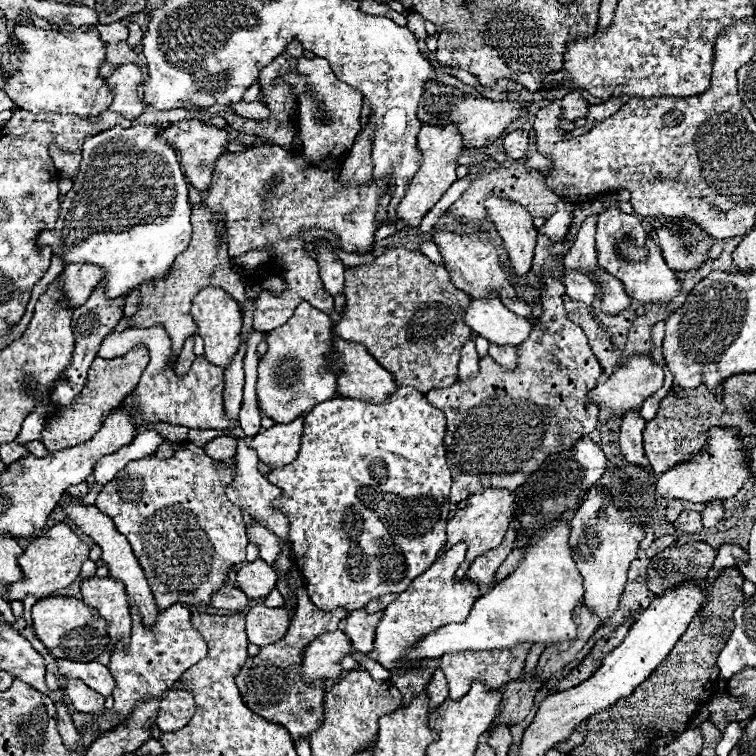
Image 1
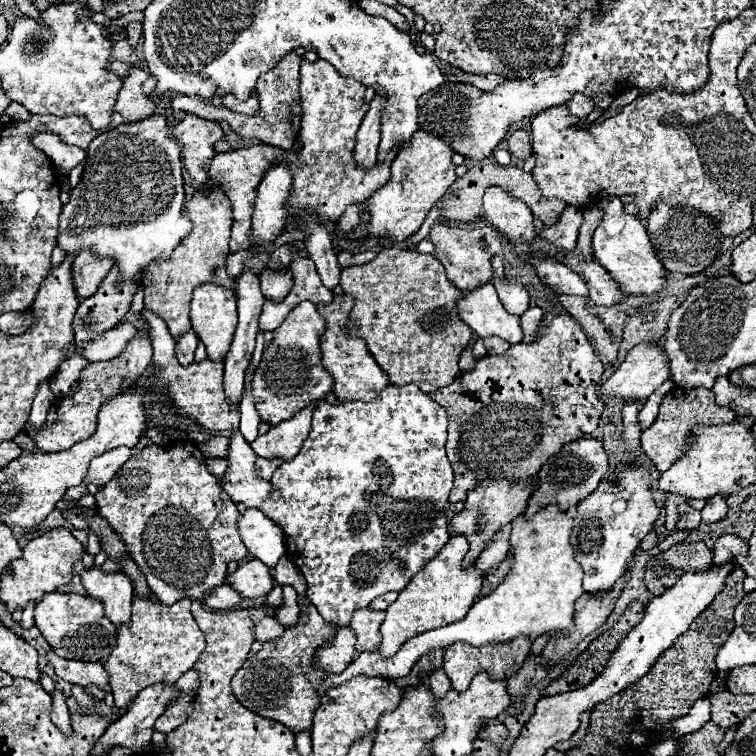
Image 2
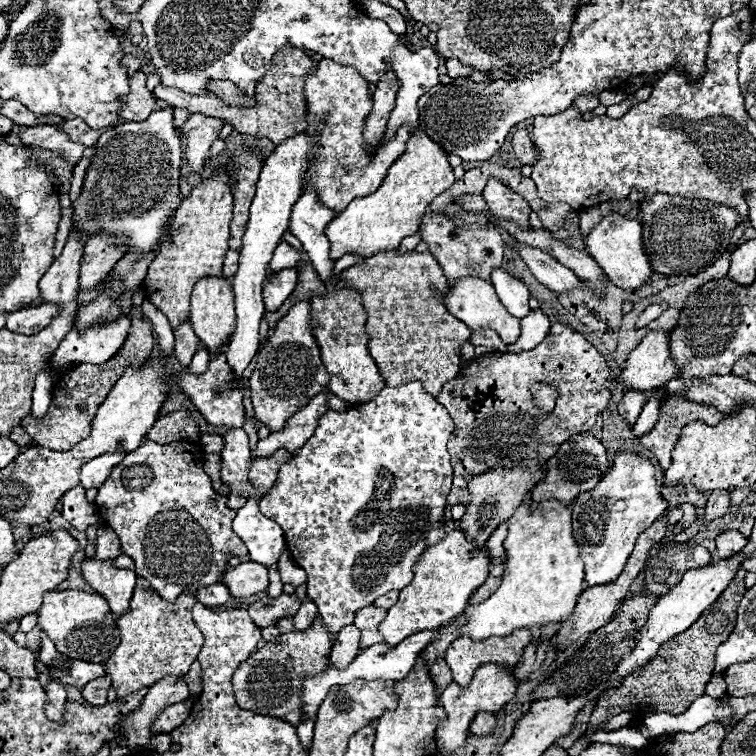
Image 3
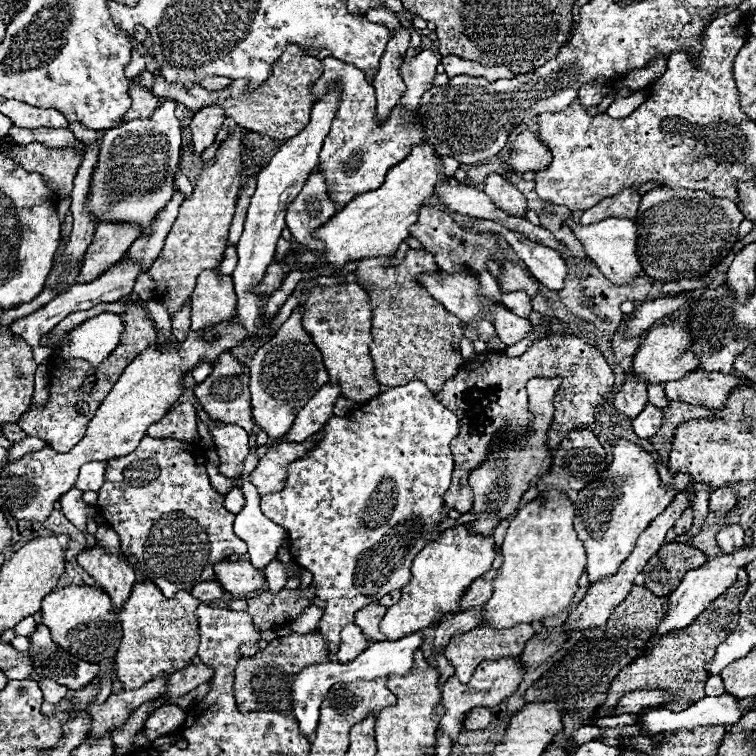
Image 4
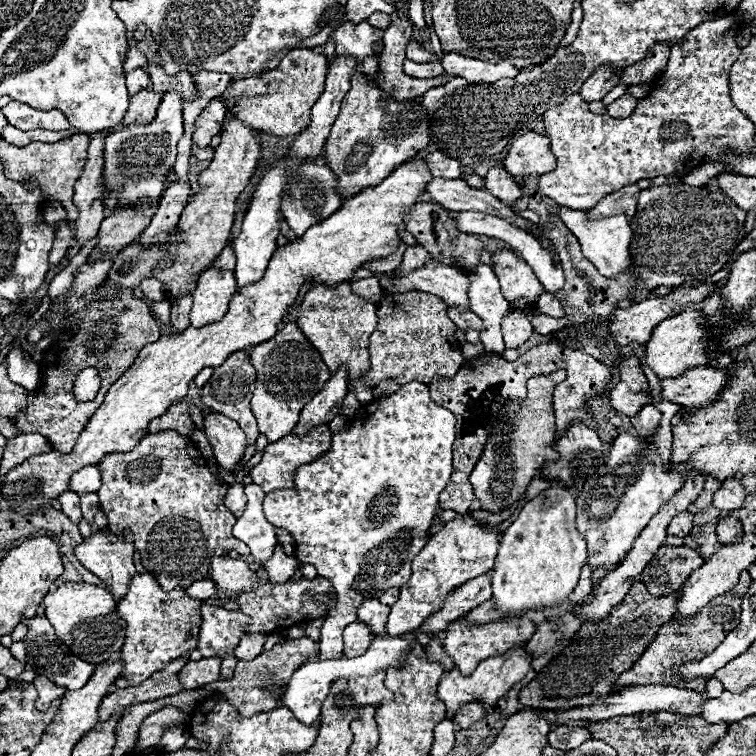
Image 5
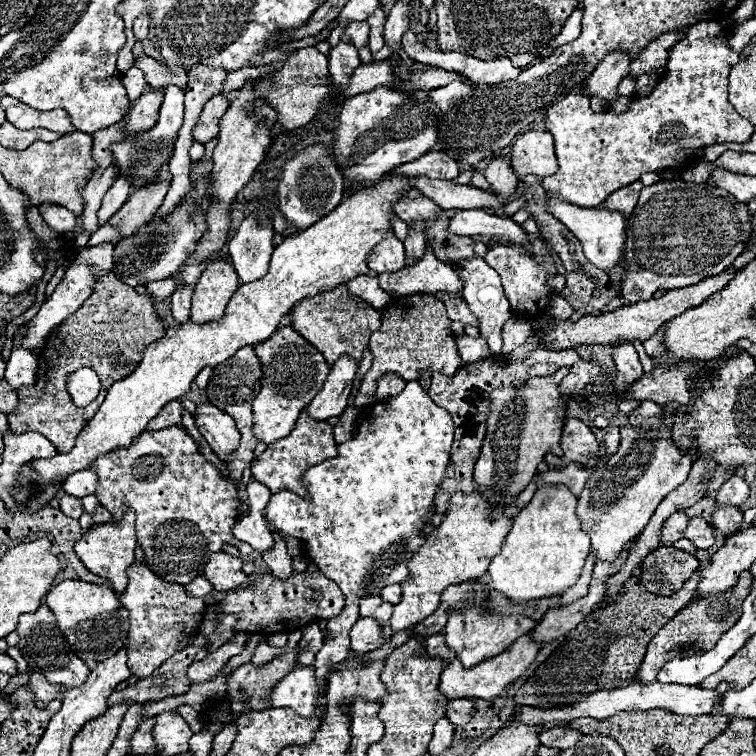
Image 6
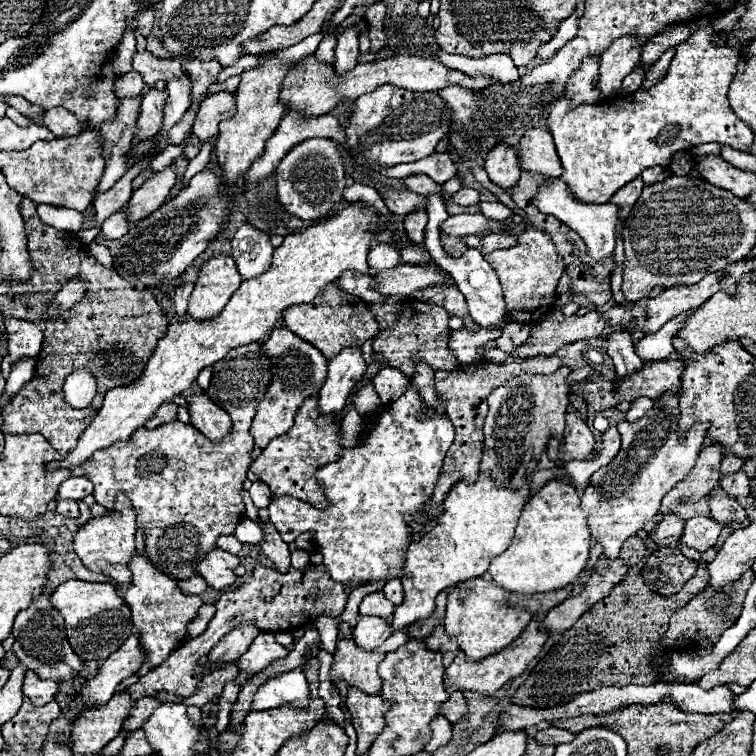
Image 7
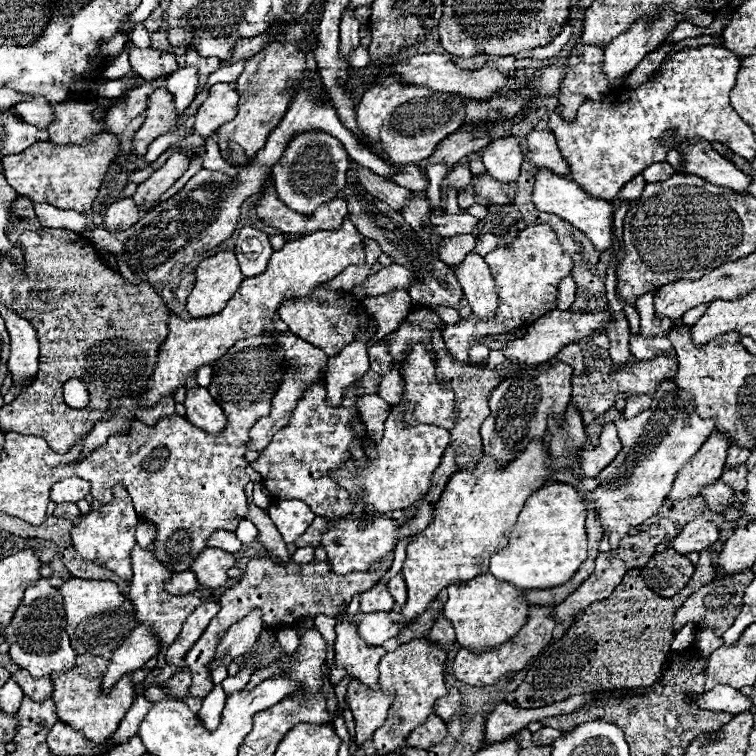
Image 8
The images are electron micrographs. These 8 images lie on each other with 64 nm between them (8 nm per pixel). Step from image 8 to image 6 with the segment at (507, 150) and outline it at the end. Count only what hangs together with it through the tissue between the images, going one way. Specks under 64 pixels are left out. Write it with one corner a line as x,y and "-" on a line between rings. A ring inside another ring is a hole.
494,156
488,162
488,168
484,172
486,180
492,186
492,192
502,198
510,198
516,194
518,178
514,176
514,170
510,168
510,156

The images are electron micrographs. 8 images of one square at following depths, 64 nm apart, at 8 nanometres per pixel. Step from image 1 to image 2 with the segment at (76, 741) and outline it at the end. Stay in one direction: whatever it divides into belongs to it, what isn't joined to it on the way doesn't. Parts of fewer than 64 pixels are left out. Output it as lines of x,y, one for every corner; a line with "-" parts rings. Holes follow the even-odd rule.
60,690
52,692
52,712
50,712
50,716
52,716
52,722
60,728
62,734
70,734
72,720
70,720
70,712
66,708
66,700
64,700

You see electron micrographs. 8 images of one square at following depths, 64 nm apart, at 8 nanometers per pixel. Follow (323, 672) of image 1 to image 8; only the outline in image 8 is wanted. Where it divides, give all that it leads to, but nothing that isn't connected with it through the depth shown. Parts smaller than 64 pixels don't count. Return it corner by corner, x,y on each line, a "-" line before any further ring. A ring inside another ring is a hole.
372,612
360,616
358,634
368,646
380,646
384,640
396,636
400,632
400,624
394,622
390,612

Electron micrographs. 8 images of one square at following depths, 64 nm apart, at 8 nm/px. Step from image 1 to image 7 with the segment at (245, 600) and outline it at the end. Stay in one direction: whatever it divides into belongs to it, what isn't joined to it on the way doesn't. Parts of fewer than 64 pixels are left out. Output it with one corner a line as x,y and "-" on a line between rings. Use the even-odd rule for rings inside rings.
192,576
184,582
178,582
178,588
184,592
184,594
204,594
208,584
204,580
200,580
200,576

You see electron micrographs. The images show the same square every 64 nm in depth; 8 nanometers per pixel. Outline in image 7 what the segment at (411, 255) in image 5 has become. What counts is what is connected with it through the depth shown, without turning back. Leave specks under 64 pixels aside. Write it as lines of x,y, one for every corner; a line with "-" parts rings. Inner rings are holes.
418,210
410,216
404,218
404,224
406,224
406,234
408,234
408,240
412,240
412,244
422,244
424,242
424,228
426,228
426,212
424,210

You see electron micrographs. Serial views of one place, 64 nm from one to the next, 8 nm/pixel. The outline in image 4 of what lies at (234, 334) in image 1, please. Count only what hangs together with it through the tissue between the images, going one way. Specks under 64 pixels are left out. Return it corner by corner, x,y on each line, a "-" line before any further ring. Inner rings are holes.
206,270
198,276
192,294
192,330
204,330
234,318
236,294
232,276

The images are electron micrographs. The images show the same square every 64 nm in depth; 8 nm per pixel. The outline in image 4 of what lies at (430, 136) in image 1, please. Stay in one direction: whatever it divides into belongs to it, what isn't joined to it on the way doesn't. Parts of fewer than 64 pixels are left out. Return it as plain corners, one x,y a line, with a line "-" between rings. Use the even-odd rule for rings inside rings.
416,144
400,164
388,170
386,180
378,190
350,200
320,230
316,230
316,236
326,244
326,266
334,268
338,274
350,260
394,254
398,244
410,236
408,228
418,220
418,212
426,200
434,196
436,184
450,180
448,176
440,174
440,168
442,164
432,144

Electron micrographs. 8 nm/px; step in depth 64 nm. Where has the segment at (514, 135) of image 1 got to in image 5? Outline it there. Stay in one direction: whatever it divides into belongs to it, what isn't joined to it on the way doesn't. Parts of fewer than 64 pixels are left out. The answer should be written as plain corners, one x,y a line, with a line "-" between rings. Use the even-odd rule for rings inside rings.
524,132
510,146
508,156
504,158
504,168
512,176
540,176
556,168
556,158
550,150
550,140
544,134

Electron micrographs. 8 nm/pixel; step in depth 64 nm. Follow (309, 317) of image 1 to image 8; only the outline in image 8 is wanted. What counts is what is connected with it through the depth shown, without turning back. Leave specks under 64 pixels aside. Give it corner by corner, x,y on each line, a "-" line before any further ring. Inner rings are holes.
274,332
272,336
274,336
274,346
284,352
284,372
282,372
282,382
280,382
278,390
274,392
274,396
272,396
270,414
258,418
256,424
250,428
250,442
248,442
250,450
264,450
270,444
272,436
290,424
290,414
292,414
294,406
298,404
298,400
304,396
304,392
314,382
322,382
324,376
326,376
328,356
320,348
304,342
298,336
292,336
290,332
284,332
284,334
282,332

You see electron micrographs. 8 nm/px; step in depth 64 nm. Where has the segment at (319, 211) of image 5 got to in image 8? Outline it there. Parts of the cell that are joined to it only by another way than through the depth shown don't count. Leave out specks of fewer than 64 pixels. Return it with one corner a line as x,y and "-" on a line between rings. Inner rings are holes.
304,132
288,142
282,158
272,168
272,178
278,198
286,206
302,216
310,216
316,208
338,198
338,192
346,186
346,170
348,154
340,140
324,132

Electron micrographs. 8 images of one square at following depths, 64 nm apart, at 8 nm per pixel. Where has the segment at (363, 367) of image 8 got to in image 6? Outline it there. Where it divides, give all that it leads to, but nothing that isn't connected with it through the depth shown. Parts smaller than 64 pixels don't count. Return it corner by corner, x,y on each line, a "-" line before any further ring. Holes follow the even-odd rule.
342,356
340,360
336,360
336,364
330,368
330,374
322,390
308,404
306,414
314,420
340,416
346,408
346,400
348,400
356,372
358,372
358,364
352,358

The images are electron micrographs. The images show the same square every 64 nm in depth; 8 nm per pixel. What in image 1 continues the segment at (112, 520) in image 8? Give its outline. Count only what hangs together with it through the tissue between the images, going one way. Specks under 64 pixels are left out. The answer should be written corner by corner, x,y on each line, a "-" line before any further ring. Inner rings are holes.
88,578
82,580
82,602
92,606
100,618
108,624
110,646
128,640
130,612
124,584
112,578

